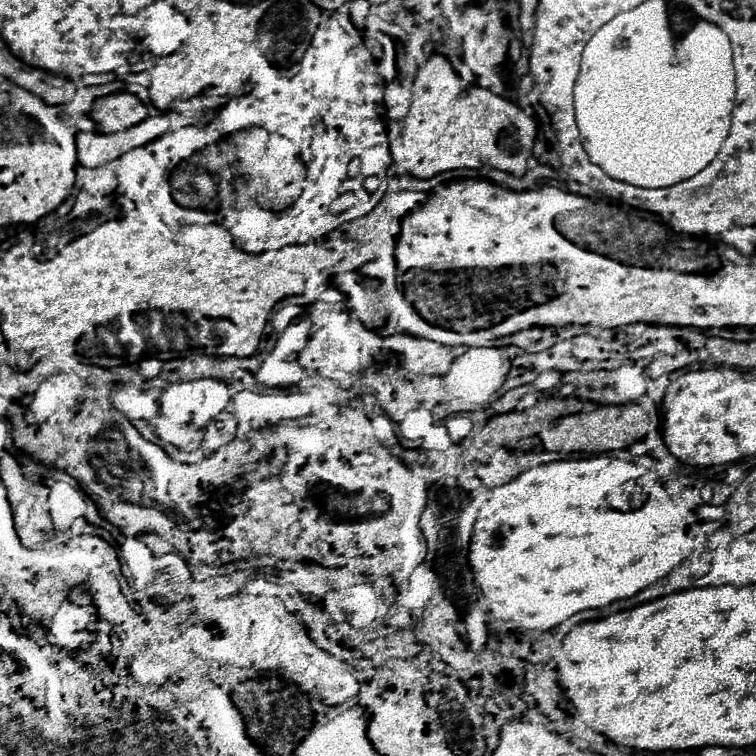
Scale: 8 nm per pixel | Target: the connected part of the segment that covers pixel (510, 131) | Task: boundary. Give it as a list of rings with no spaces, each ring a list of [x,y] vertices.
[[[429,55],[411,87],[411,109],[403,119],[401,135],[391,141],[391,153],[401,169],[419,179],[449,169],[471,169],[481,163],[521,177],[527,173],[533,143],[535,125],[523,109],[489,89],[467,85],[447,57]]]

